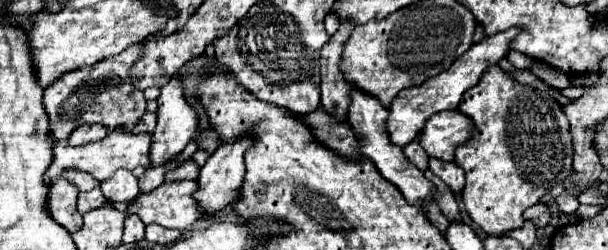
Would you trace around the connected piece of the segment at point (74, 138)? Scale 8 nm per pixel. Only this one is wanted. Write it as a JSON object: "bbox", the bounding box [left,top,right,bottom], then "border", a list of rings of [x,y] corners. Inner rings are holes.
{"bbox":[69,125,107,145],"border":[[[83,125],[79,129],[75,129],[69,137],[69,145],[83,145],[83,143],[97,143],[99,139],[103,139],[107,135],[107,129],[103,129],[101,125]]]}

